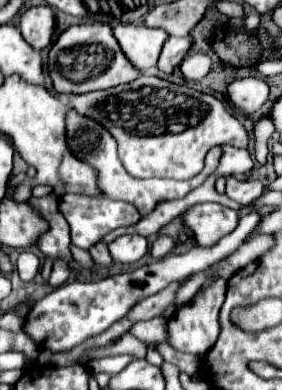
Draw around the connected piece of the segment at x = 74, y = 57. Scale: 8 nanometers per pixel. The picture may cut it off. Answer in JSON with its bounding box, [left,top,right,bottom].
[48,25,140,93]

